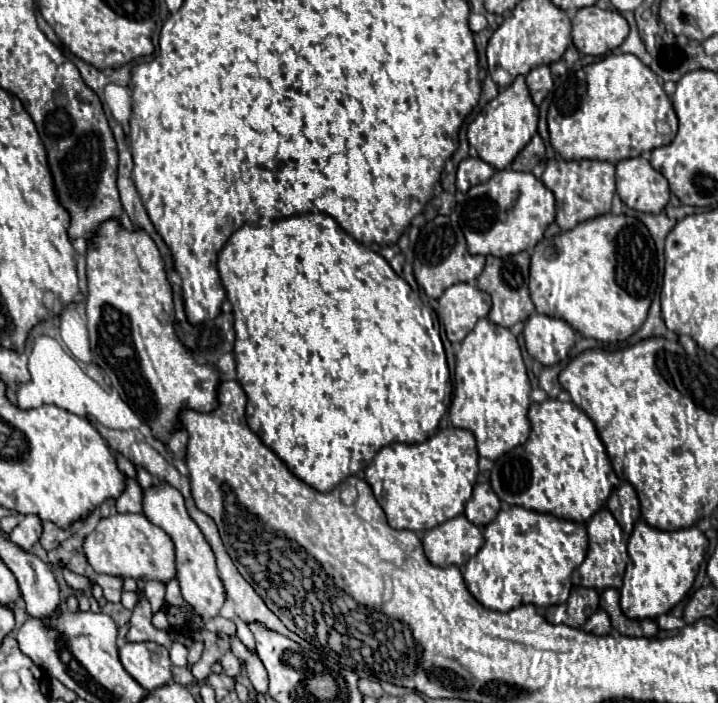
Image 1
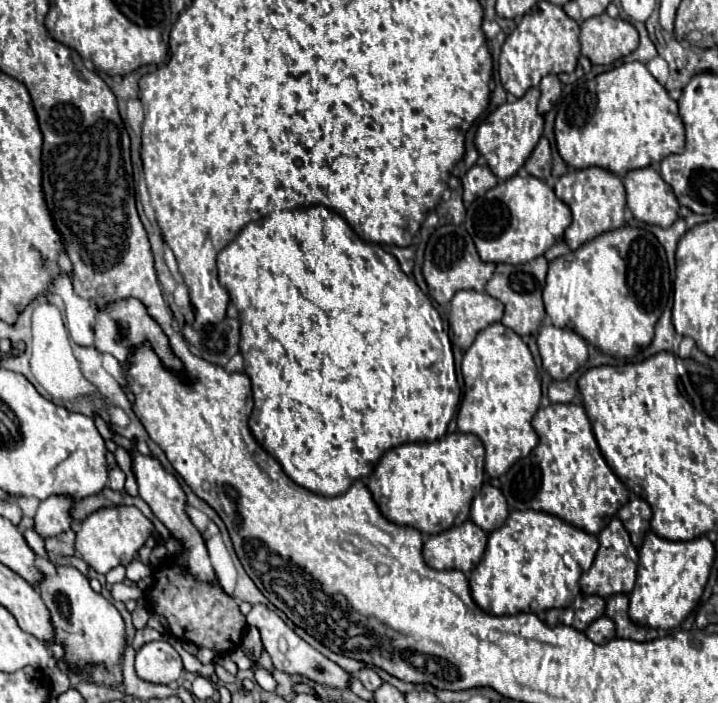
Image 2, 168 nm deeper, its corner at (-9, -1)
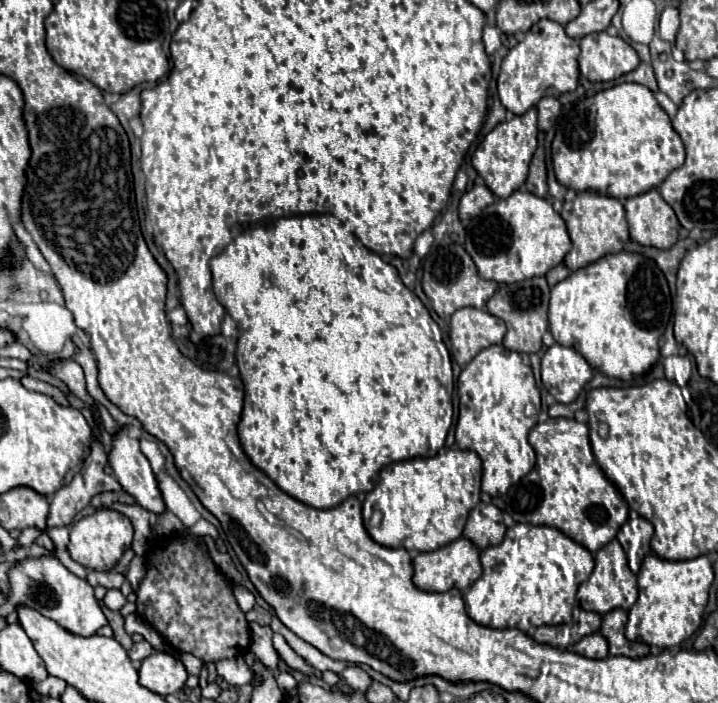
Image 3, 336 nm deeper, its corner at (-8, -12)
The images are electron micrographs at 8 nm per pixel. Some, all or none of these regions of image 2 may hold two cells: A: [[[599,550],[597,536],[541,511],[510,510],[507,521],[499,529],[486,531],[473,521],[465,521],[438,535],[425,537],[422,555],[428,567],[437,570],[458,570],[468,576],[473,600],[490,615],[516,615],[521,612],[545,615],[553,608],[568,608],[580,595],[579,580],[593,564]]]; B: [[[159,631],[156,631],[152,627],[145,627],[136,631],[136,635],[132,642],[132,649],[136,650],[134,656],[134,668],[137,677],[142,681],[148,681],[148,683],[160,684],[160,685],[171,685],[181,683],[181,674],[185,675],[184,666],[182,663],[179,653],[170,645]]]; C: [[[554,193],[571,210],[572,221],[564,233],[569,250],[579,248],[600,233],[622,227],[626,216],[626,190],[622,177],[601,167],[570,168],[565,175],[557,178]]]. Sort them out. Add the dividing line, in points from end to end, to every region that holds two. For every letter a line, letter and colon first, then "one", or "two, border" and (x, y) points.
A: two, border (488, 534), (482, 556), (469, 573), (469, 576)
B: two, border (163, 637), (145, 642), (136, 650)
C: one

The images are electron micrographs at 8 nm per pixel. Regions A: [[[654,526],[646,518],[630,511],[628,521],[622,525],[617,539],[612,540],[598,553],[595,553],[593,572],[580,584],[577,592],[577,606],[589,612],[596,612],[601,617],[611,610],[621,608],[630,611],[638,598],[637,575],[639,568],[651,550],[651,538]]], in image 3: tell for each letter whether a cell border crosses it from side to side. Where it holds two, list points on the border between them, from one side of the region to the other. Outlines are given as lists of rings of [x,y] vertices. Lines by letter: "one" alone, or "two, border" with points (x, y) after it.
A: two, border (617, 538), (625, 553), (627, 566), (636, 575)

